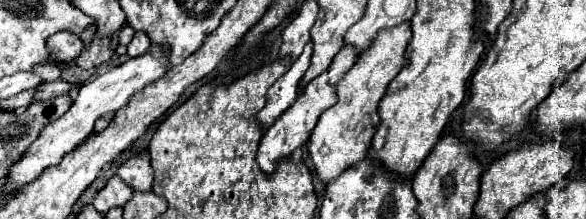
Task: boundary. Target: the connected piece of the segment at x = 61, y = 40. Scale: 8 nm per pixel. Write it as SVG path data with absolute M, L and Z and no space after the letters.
M67 31L49 37L49 51L53 51L59 61L73 61L81 53L81 49L81 39L77 35L69 35Z

